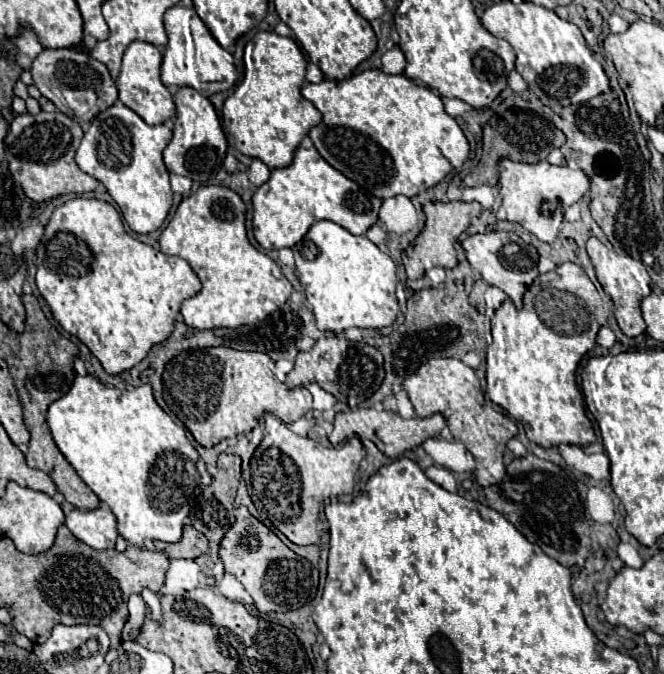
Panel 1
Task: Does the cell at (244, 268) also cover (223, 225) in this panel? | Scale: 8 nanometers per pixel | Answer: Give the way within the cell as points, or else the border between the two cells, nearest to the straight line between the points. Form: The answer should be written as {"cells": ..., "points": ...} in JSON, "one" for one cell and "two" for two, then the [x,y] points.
{"cells":"one","points":[[229,254]]}

